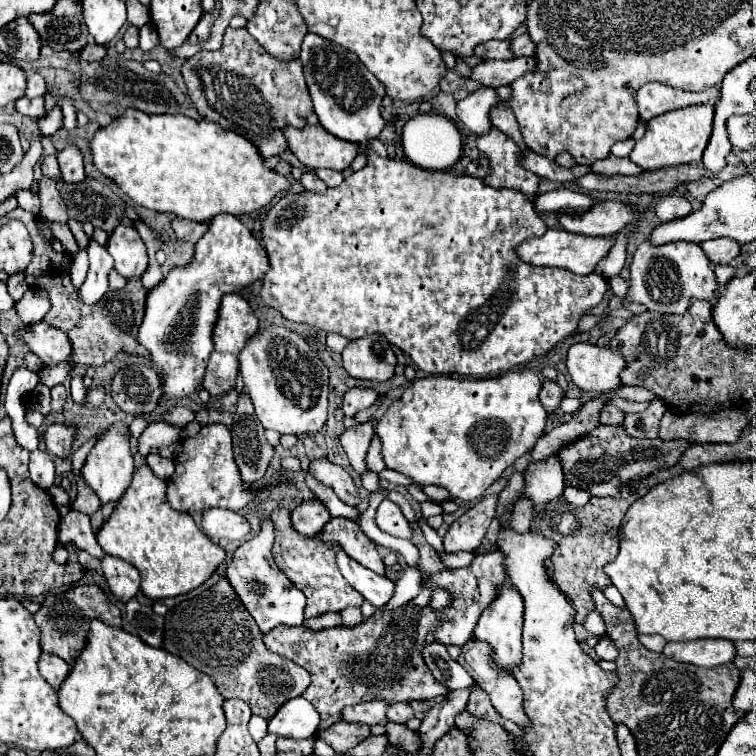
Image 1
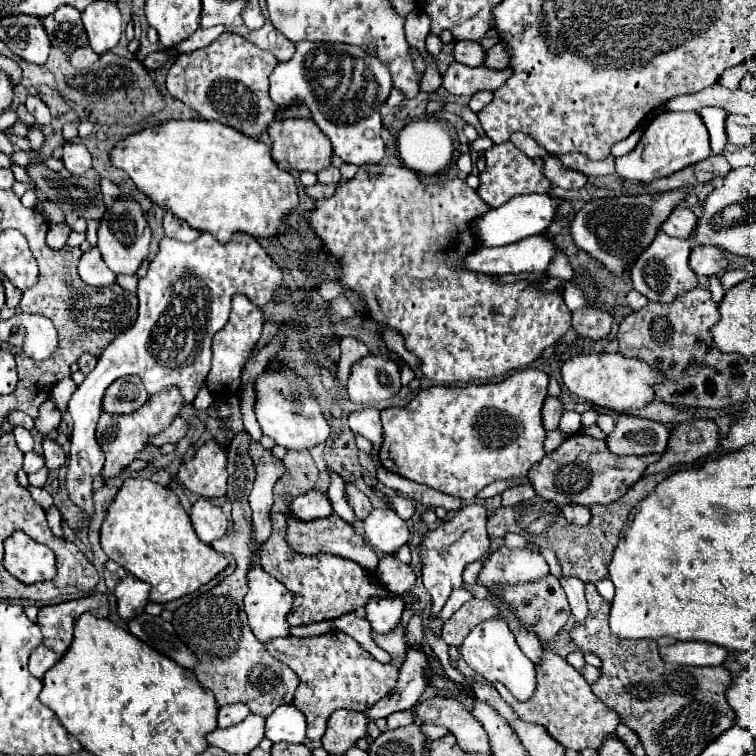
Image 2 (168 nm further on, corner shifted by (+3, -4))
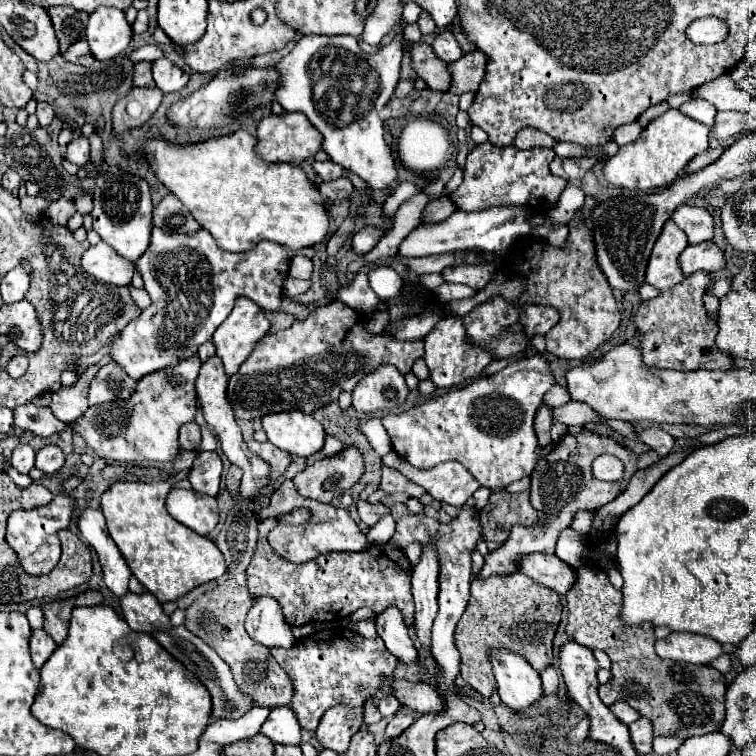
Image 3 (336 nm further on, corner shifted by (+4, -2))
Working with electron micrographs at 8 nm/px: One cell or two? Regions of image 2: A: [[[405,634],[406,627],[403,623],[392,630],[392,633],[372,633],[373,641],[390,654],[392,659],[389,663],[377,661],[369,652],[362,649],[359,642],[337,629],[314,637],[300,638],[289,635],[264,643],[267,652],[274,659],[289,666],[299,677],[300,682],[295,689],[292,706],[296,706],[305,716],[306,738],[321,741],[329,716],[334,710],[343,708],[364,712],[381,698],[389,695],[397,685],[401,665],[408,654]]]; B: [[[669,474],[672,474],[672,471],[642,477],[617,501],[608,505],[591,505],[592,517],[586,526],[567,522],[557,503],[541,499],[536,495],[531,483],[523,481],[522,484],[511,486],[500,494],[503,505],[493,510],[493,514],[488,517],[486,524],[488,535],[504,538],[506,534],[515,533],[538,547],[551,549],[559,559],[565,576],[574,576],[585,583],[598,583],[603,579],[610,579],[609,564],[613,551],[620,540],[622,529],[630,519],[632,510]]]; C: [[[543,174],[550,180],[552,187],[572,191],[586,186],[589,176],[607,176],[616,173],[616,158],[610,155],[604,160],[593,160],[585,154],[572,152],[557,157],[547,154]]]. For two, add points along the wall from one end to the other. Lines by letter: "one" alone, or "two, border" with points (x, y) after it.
A: one
B: two, border (536, 495), (512, 505), (502, 505)
C: two, border (559, 157), (558, 159), (565, 166), (576, 169), (587, 177)

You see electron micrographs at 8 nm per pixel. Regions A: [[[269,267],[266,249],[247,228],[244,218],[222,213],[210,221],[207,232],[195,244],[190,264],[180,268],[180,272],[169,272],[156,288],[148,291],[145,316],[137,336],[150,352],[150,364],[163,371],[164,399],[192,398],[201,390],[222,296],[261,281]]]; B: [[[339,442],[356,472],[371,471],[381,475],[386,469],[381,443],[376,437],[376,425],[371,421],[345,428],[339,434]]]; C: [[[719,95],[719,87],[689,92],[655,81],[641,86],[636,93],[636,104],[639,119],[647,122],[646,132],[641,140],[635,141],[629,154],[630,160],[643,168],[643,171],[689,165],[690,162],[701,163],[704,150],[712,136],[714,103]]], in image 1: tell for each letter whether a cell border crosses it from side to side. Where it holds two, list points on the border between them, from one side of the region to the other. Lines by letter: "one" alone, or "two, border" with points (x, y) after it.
A: one
B: two, border (375, 435), (367, 447), (364, 458), (368, 470)
C: two, border (713, 104), (711, 102), (693, 103), (676, 109), (670, 109), (652, 117), (647, 122)

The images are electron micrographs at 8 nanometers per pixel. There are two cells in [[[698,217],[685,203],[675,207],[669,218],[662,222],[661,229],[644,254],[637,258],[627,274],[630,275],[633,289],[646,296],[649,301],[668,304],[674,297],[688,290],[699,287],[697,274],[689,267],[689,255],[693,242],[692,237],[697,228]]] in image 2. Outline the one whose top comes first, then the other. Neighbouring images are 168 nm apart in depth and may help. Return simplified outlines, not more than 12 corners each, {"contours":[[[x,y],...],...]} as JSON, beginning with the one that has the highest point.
{"contours":[[[685,203],[675,207],[661,229],[692,240],[698,217]],[[659,230],[631,271],[633,289],[668,304],[699,287],[692,240]]]}

